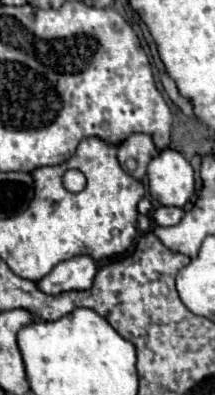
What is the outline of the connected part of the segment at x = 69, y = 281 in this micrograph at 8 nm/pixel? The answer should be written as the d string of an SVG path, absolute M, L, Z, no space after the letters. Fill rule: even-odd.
M77 256L67 262L61 262L45 278L37 282L39 290L45 294L59 296L61 292L71 290L89 290L95 278L97 266L89 256Z

